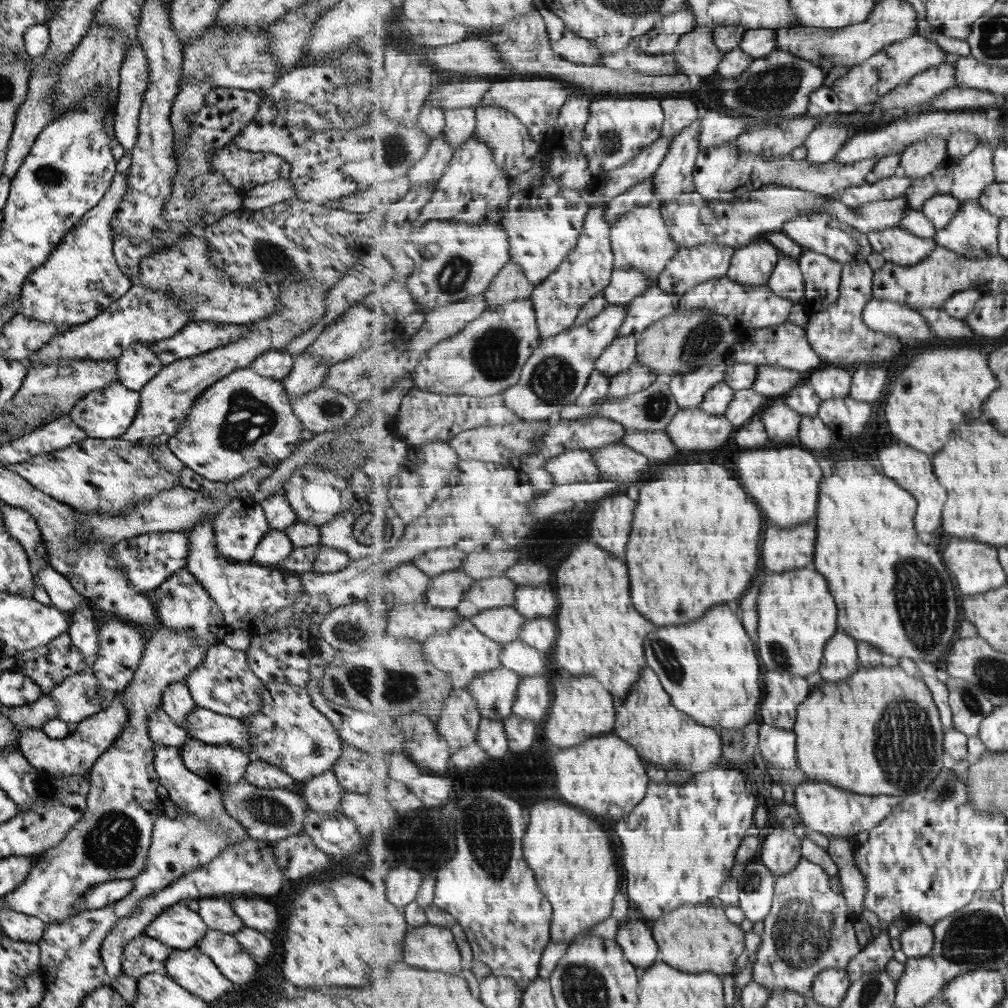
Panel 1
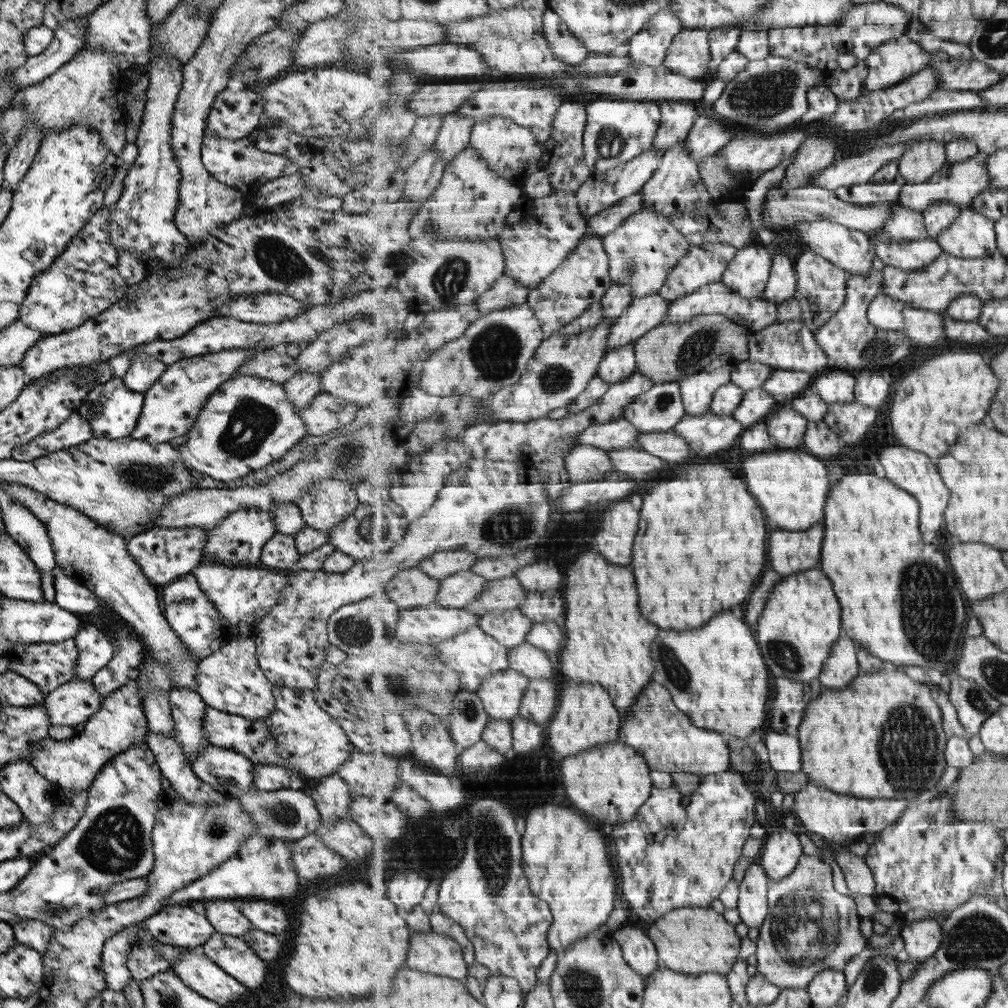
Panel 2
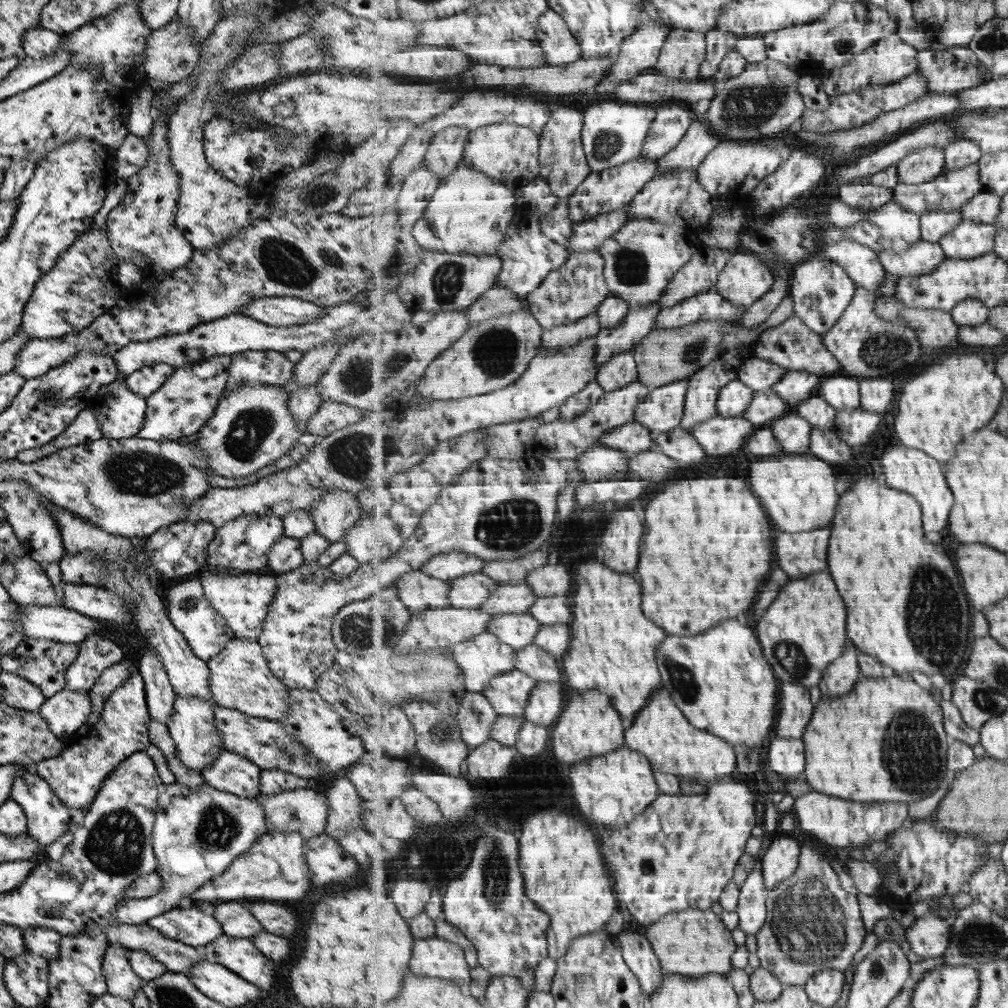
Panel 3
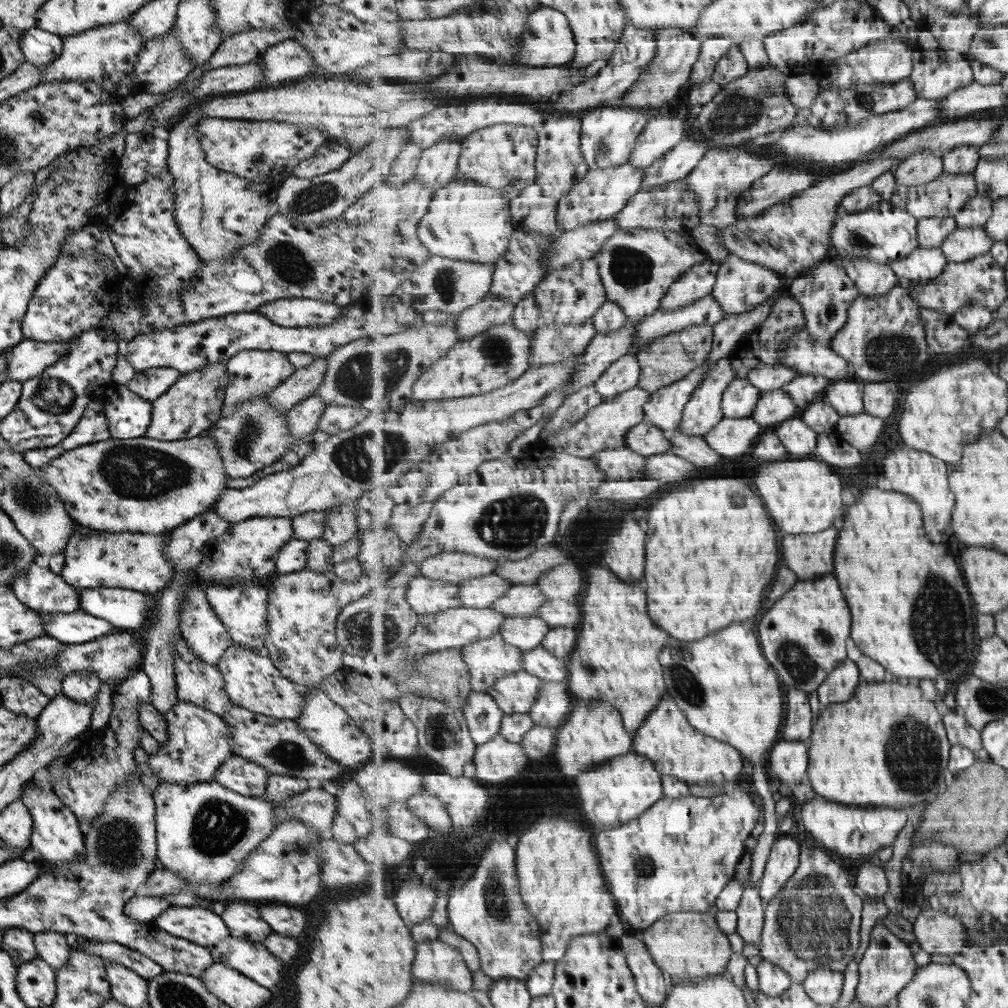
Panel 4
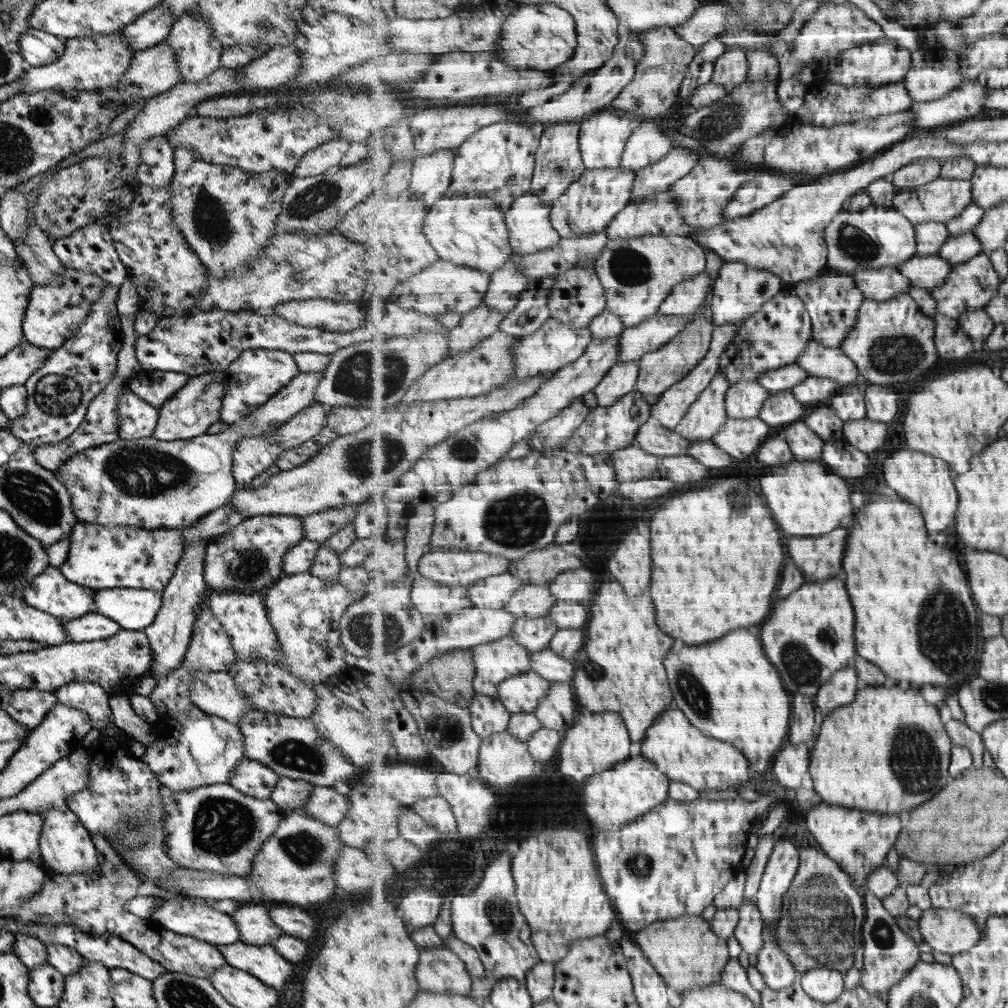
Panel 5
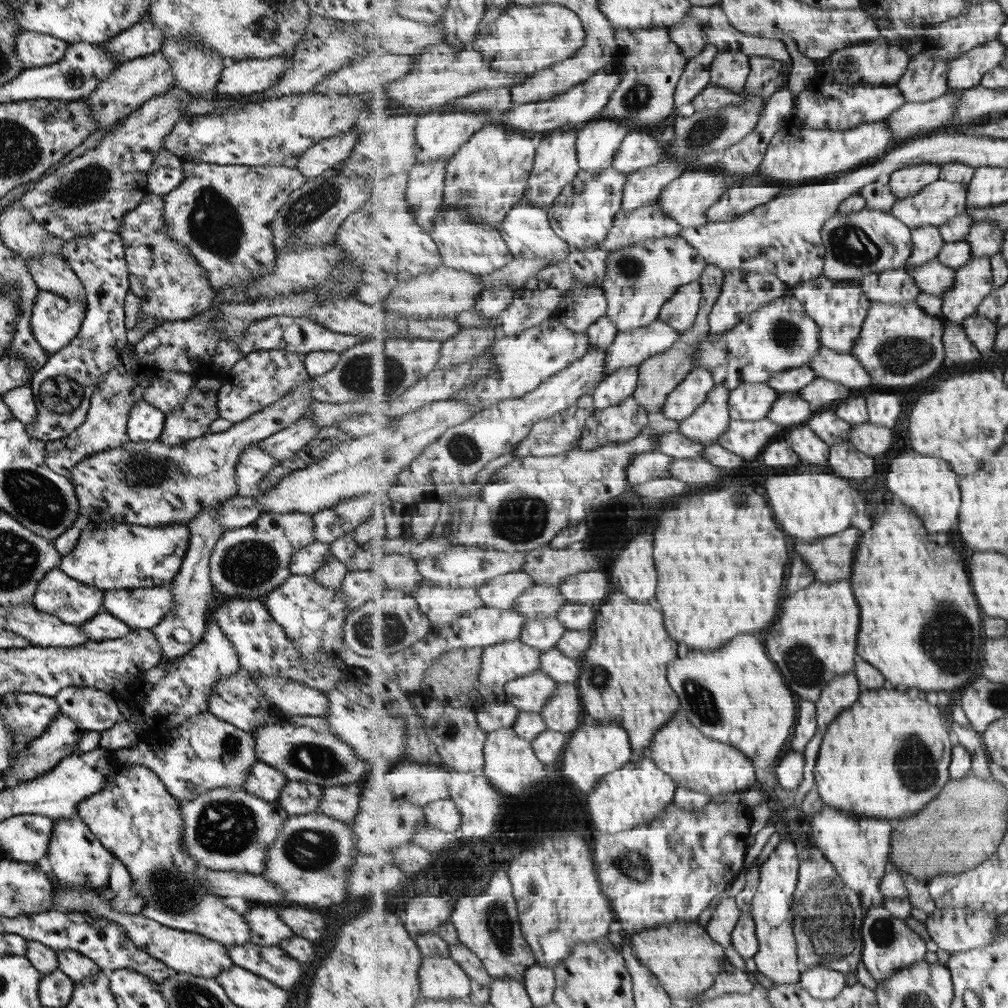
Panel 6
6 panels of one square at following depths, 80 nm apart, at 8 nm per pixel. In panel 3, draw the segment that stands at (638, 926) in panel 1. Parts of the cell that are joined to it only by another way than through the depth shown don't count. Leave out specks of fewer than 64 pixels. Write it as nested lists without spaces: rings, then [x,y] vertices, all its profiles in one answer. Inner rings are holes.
[[[625,927],[617,934],[620,940],[624,959],[636,973],[644,991],[651,996],[659,990],[664,972],[659,957],[651,944],[651,941],[644,935],[631,932]]]

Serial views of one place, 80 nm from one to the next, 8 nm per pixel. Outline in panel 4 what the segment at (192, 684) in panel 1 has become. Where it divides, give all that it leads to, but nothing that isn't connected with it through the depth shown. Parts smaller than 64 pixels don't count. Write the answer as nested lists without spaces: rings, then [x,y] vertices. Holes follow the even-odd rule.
[[[232,643],[214,665],[223,676],[222,691],[231,704],[255,714],[277,719],[294,719],[301,712],[305,689],[293,685],[293,682],[281,676],[264,653],[245,650]]]

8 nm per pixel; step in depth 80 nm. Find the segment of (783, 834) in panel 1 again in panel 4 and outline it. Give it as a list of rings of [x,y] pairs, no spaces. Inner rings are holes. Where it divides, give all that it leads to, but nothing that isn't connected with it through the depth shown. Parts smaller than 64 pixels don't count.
[[[780,835],[775,841],[759,888],[765,906],[768,906],[770,900],[774,899],[796,874],[800,867],[801,847],[802,843],[792,837]]]

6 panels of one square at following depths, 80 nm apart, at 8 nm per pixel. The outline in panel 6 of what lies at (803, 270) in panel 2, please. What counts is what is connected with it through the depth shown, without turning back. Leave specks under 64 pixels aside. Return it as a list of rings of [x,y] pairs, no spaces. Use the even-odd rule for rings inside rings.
[[[822,275],[796,284],[790,289],[790,293],[795,294],[805,305],[807,312],[817,321],[823,347],[852,354],[872,303],[861,286],[853,283],[836,283],[833,279]]]

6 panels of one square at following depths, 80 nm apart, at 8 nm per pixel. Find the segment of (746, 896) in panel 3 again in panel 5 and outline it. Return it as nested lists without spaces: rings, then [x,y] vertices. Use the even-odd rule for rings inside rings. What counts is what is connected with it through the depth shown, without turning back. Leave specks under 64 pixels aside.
[[[756,897],[747,899],[738,908],[738,911],[740,912],[740,921],[734,936],[744,952],[758,954],[764,947],[765,924]]]

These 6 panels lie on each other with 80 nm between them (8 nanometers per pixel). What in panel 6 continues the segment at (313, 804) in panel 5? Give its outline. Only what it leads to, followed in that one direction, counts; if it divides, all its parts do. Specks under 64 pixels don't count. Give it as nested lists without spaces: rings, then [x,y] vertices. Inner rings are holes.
[[[322,787],[316,812],[329,818],[350,821],[358,811],[358,794],[345,792],[345,787]]]

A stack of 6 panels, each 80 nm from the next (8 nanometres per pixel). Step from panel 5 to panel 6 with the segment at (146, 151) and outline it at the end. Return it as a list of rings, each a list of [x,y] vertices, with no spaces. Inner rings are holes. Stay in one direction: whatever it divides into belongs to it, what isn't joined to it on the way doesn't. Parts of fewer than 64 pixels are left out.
[[[161,148],[147,172],[147,191],[151,194],[165,196],[183,180],[181,160]]]

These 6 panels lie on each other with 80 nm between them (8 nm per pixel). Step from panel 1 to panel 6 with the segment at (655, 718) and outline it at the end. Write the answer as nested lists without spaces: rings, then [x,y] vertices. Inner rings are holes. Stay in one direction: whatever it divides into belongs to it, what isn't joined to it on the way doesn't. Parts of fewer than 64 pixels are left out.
[[[677,714],[660,731],[649,746],[651,757],[657,766],[669,773],[678,786],[714,796],[716,794],[740,793],[749,790],[753,784],[758,786],[754,762],[741,750],[729,744],[708,738],[687,716]]]

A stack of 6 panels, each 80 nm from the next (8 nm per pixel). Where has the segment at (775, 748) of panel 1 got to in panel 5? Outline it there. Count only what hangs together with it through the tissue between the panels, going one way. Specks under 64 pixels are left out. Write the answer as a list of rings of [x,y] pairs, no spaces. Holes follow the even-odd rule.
[[[787,741],[776,756],[772,769],[781,783],[786,787],[797,789],[803,784],[805,774],[810,772],[810,759],[806,745],[795,746]]]

